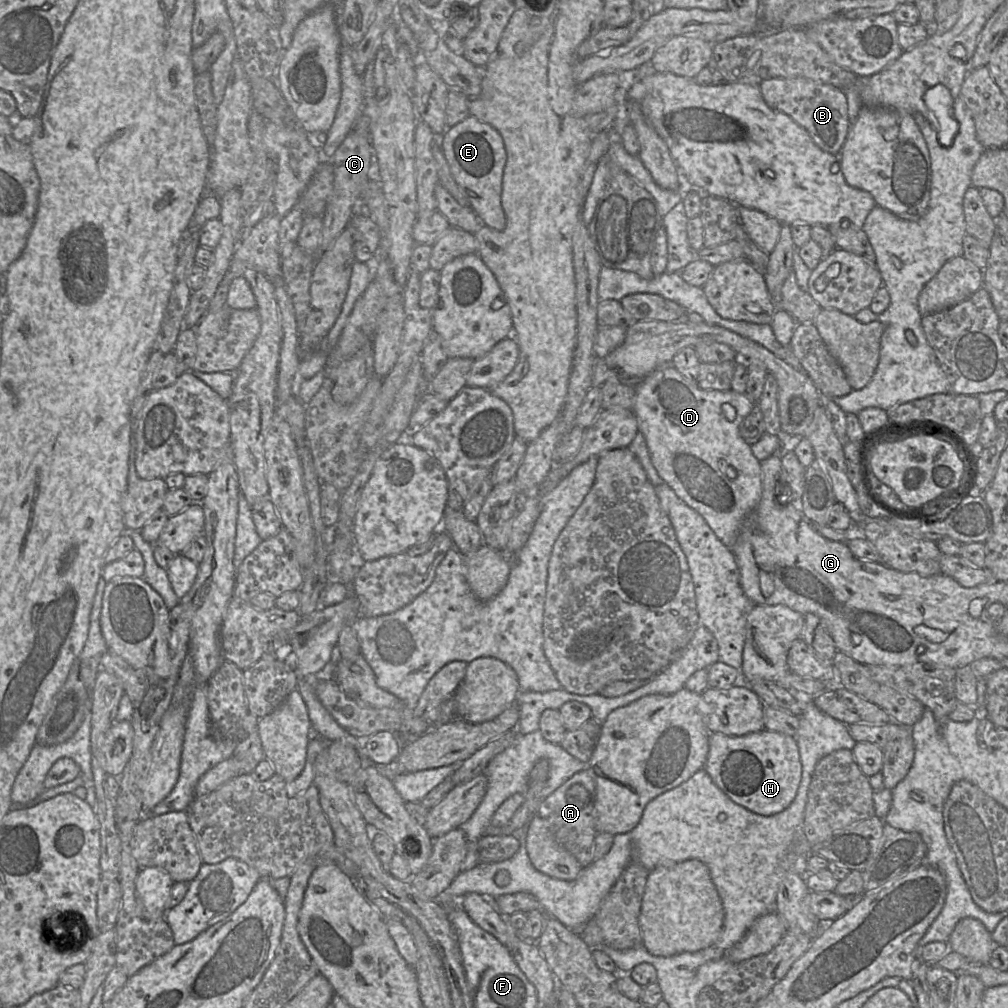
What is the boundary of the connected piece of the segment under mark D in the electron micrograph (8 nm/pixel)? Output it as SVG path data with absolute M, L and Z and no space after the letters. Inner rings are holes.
M672 365L654 370L636 386L633 412L638 421L638 431L645 438L653 466L663 482L704 518L728 548L735 545L746 517L756 509L762 496L761 462L740 435L740 425L756 405L744 393L703 390L697 382L686 379ZM723 404L730 404L735 408L736 416L733 421L726 419Z

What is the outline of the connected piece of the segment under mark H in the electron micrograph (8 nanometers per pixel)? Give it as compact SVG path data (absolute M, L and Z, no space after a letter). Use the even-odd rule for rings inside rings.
M767 729L744 736L711 733L704 769L732 802L761 816L785 810L795 799L802 777L795 738Z

